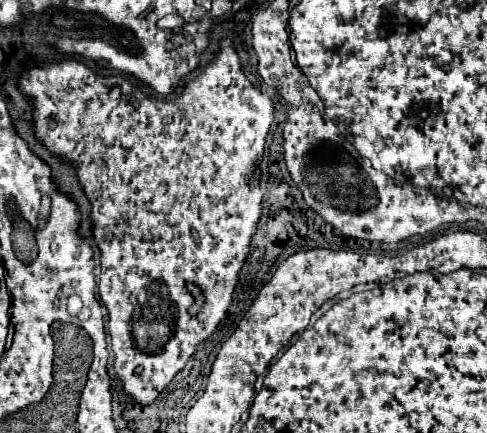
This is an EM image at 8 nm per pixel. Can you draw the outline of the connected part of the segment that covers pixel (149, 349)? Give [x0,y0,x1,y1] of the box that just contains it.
[20,41,274,405]

